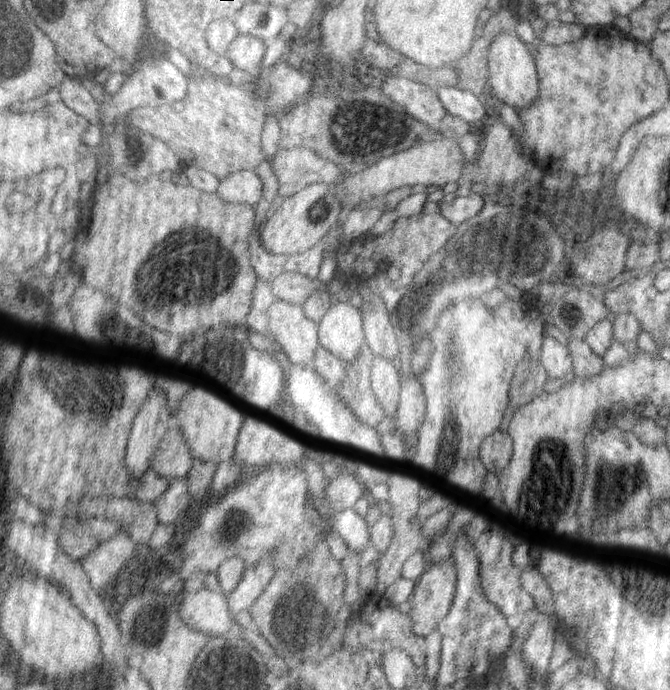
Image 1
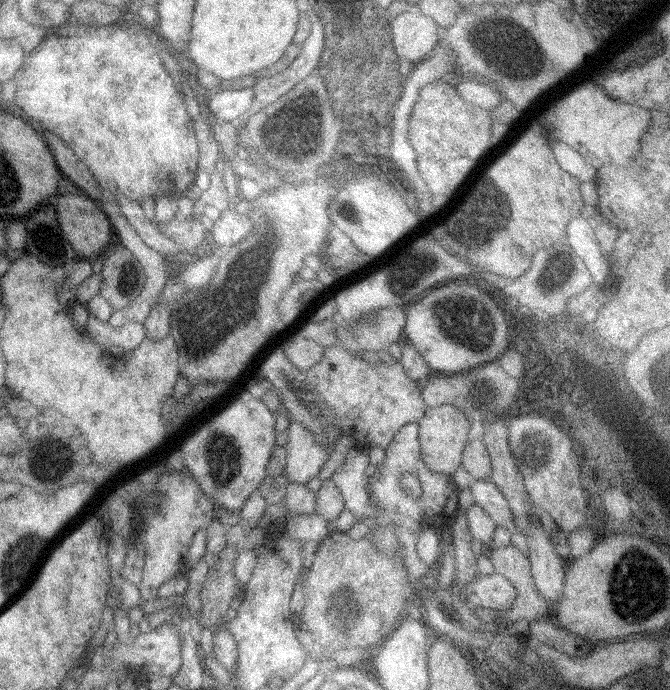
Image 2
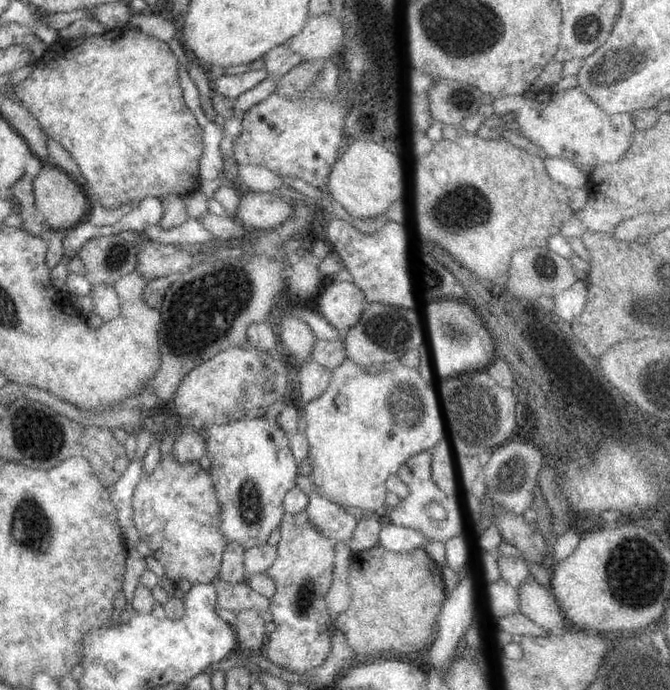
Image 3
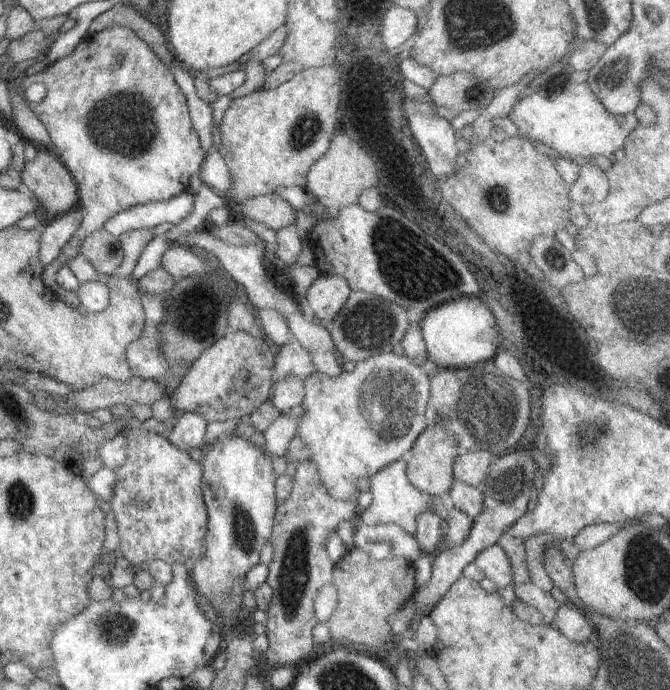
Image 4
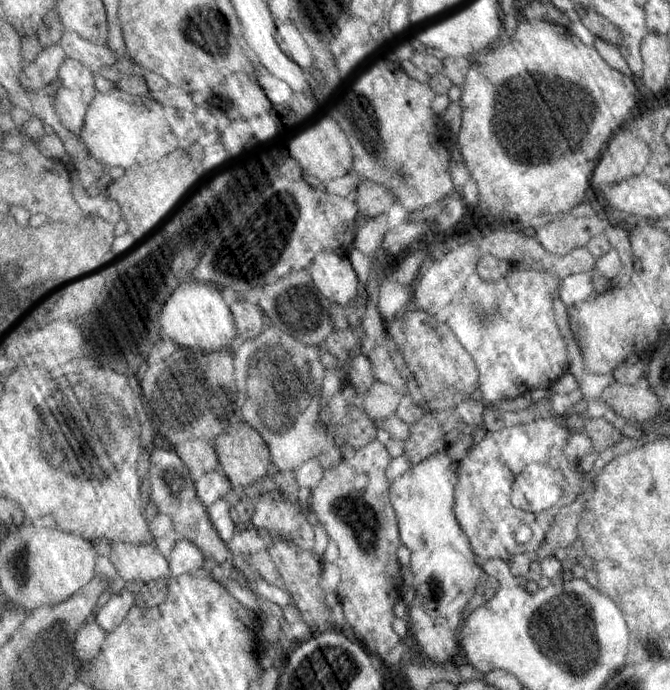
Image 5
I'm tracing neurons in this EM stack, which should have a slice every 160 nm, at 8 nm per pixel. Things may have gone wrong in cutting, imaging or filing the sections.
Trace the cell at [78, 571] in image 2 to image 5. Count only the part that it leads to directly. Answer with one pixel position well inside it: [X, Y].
[658, 540]

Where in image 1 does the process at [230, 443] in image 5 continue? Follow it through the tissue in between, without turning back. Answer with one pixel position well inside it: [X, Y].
[207, 415]

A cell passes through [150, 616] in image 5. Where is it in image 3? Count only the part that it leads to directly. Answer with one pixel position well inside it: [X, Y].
[558, 667]

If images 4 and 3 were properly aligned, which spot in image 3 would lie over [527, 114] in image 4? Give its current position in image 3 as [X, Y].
[506, 116]

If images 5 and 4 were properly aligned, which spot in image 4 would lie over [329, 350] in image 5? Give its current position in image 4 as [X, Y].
[335, 356]

